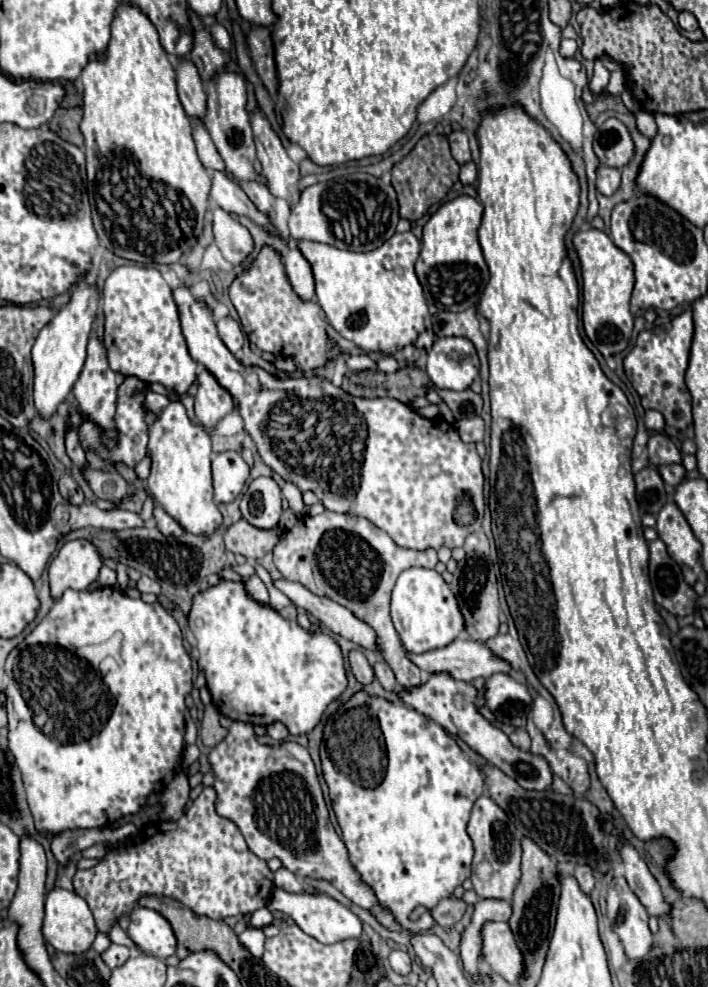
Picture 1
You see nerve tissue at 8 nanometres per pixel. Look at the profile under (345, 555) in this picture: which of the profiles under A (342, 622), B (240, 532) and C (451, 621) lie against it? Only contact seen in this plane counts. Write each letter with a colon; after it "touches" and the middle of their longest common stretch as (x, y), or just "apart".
A: touches (337, 604)
B: touches (277, 543)
C: touches (390, 600)

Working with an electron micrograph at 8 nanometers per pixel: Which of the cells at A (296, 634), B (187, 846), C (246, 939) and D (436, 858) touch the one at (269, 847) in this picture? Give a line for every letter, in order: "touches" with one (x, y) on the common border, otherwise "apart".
A: touches (243, 721)
B: touches (235, 826)
C: apart
D: touches (367, 885)

